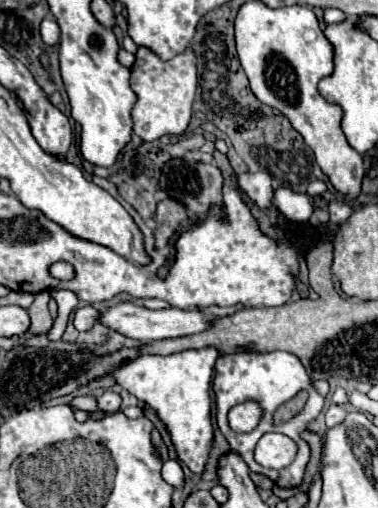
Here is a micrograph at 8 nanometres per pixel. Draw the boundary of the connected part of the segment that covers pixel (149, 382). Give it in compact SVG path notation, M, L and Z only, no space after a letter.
M215 347L187 349L173 355L139 355L121 363L111 377L117 385L131 391L139 401L149 403L159 419L167 425L179 459L193 471L203 473L209 457L213 427L211 427L211 369L219 351Z

